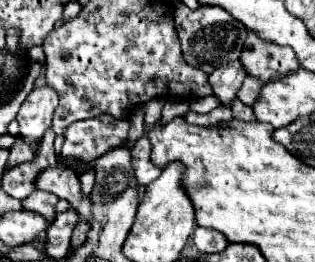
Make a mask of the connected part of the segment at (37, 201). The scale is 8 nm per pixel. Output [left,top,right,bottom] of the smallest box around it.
[22,190,58,222]

